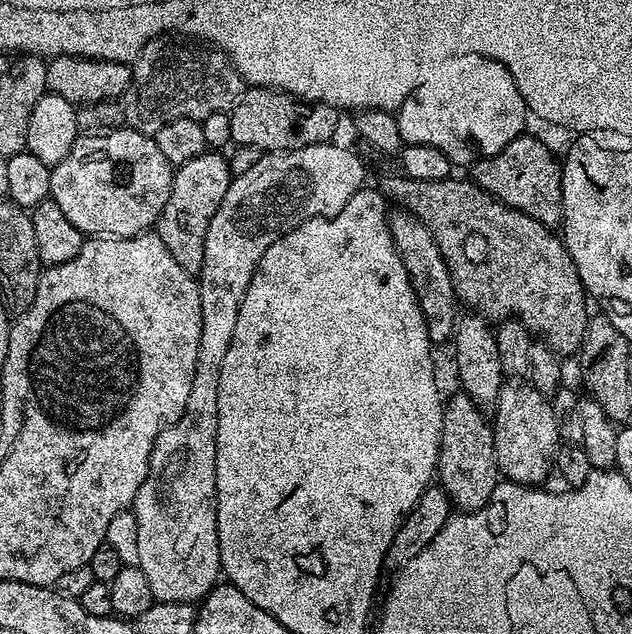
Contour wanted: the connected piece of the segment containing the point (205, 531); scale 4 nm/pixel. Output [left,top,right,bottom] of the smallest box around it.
[134,416,222,604]

